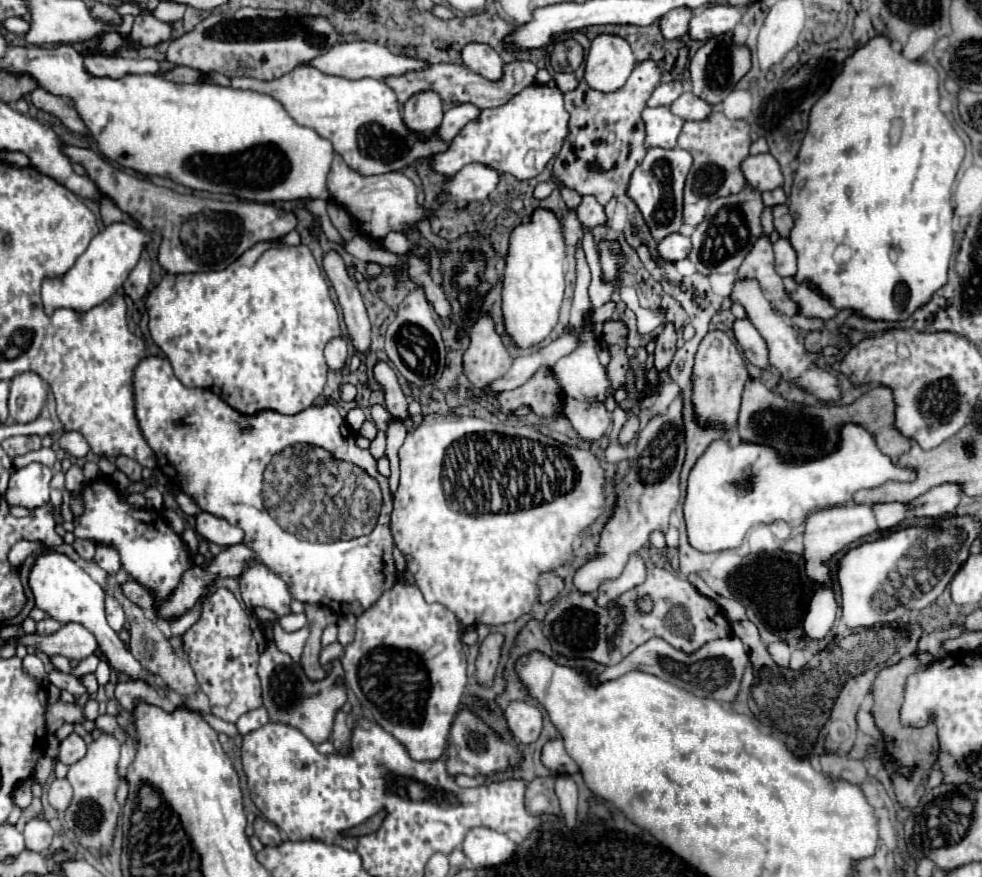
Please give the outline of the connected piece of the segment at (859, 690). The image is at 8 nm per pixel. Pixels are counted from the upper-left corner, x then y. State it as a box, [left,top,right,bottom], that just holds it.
[716,597,922,759]

